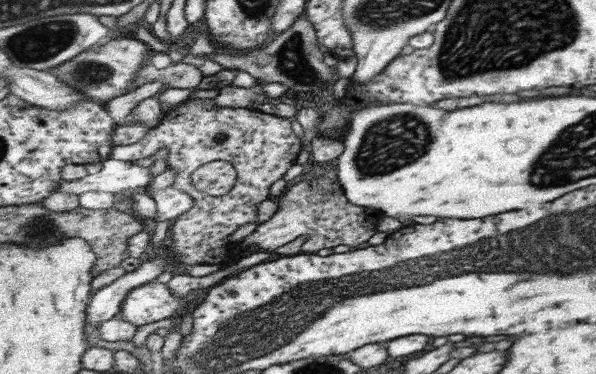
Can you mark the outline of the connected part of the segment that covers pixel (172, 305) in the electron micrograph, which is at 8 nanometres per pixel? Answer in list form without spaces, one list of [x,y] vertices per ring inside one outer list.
[[[151,282],[127,295],[121,314],[125,320],[141,327],[167,318],[177,320],[184,312],[193,311],[196,305],[197,301],[187,302],[181,296],[175,296],[167,282]]]

